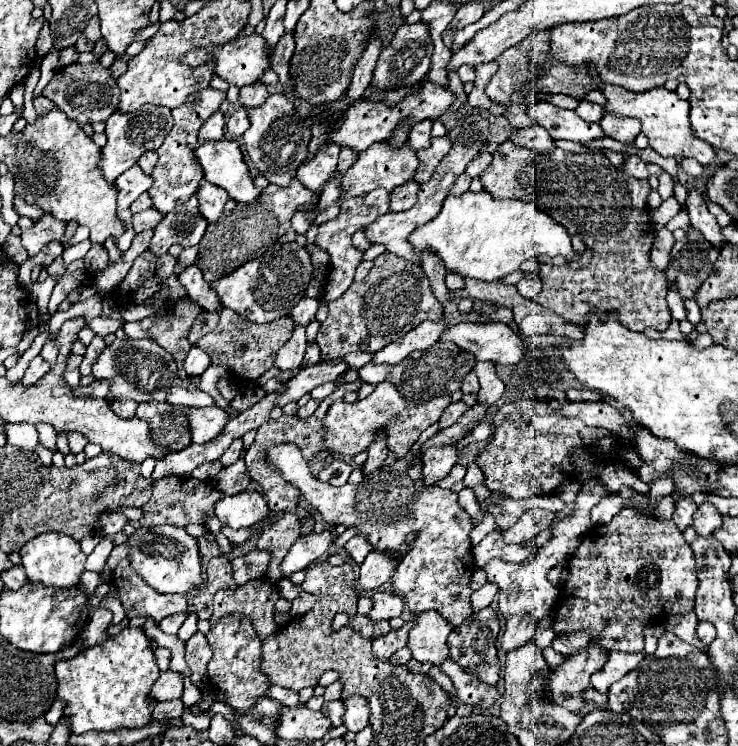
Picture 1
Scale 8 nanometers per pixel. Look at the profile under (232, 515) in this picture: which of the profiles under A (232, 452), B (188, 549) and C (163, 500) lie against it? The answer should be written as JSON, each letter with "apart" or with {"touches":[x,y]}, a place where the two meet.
{"A":"apart","B":"apart","C":{"touches":[215,503]}}

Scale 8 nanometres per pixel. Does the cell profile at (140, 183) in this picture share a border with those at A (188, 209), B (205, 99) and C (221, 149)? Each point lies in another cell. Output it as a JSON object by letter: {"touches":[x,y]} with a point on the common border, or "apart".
{"A":"apart","B":{"touches":[152,182]},"C":"apart"}

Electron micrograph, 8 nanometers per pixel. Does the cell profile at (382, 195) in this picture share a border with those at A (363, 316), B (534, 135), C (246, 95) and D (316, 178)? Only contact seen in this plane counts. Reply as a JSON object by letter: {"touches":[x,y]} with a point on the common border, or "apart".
{"A":{"touches":[342,294]},"B":"apart","C":"apart","D":"apart"}

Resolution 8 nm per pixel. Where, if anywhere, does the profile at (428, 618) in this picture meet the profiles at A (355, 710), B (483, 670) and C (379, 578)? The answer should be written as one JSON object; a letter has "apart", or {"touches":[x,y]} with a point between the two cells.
{"A":"apart","B":{"touches":[446,642]},"C":"apart"}

